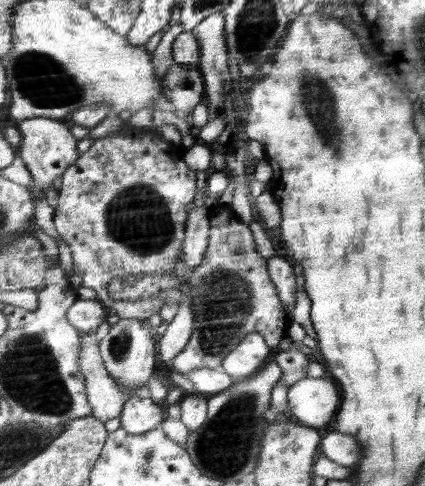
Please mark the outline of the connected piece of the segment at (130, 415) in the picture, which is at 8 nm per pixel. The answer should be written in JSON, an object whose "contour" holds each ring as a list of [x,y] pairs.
{"contour":[[[136,396],[126,403],[121,420],[122,426],[132,434],[144,434],[162,426],[167,417],[165,404]]]}

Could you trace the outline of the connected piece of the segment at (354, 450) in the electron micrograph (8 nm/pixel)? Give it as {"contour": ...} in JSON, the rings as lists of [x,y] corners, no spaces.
{"contour":[[[330,432],[322,438],[322,454],[342,466],[354,467],[360,462],[361,450],[356,437],[348,433]]]}

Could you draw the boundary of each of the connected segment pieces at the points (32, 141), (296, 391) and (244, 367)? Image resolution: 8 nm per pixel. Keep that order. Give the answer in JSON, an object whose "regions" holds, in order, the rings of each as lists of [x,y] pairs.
{"regions":[[[[38,117],[30,118],[18,123],[24,138],[18,147],[19,156],[31,174],[36,190],[44,196],[48,188],[53,188],[58,178],[63,178],[66,171],[78,163],[78,142],[70,128],[60,122],[60,119]]],[[[304,377],[287,392],[288,408],[299,424],[320,428],[336,414],[340,394],[326,378]]],[[[250,333],[240,342],[238,348],[230,353],[223,367],[237,379],[254,375],[260,369],[260,364],[268,358],[268,343],[260,333]]]]}

